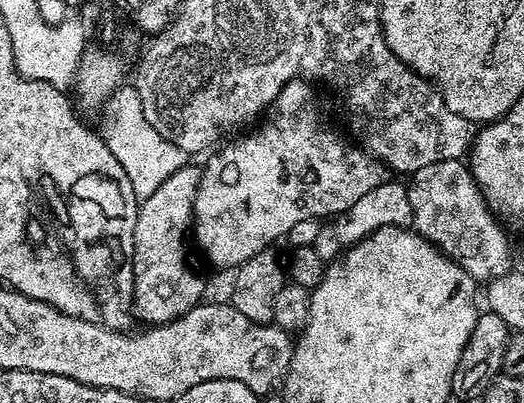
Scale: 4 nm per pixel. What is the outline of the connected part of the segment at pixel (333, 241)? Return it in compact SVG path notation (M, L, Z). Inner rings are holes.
M387 180L379 188L371 188L351 208L347 208L341 214L332 215L322 225L319 236L315 236L313 247L315 253L319 255L319 260L326 264L342 257L346 250L350 250L356 242L363 241L368 234L373 234L379 228L388 226L412 227L413 213L411 212L411 200L409 199L409 187L404 181L393 182Z

